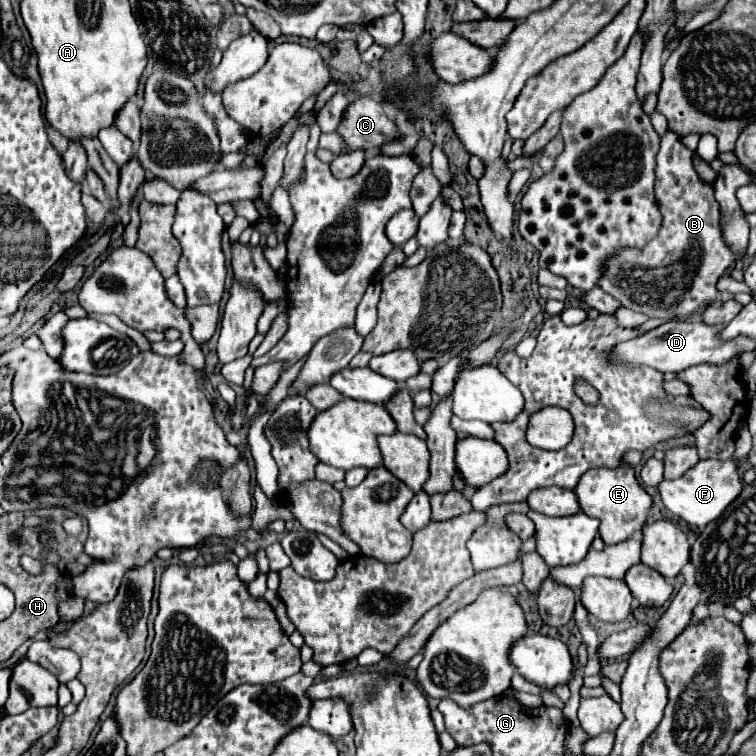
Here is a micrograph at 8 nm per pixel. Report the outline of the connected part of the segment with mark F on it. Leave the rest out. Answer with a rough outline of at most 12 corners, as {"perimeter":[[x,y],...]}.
{"perimeter":[[744,422],[735,459],[700,460],[658,484],[666,510],[710,524],[742,492],[736,465],[752,437]]}

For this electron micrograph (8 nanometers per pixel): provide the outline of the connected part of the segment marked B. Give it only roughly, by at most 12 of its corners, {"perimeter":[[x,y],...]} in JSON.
{"perimeter":[[668,130],[658,234],[618,248],[598,286],[648,318],[718,300],[738,254],[714,186]]}

